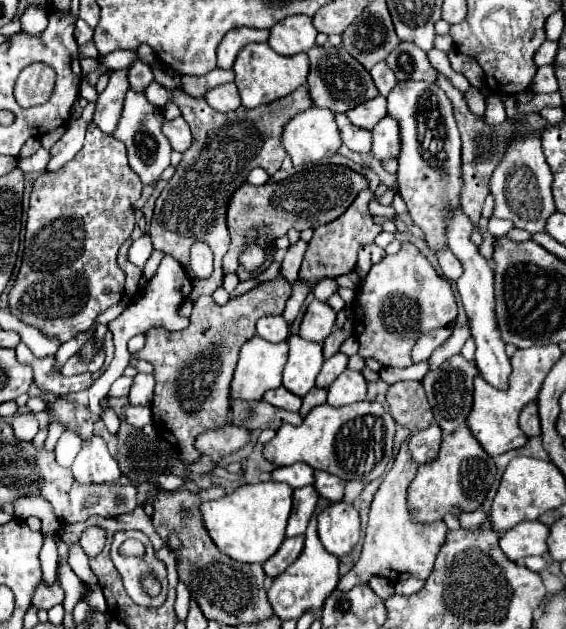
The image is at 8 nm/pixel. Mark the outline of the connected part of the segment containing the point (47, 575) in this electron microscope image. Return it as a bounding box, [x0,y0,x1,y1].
[40,536,58,584]

